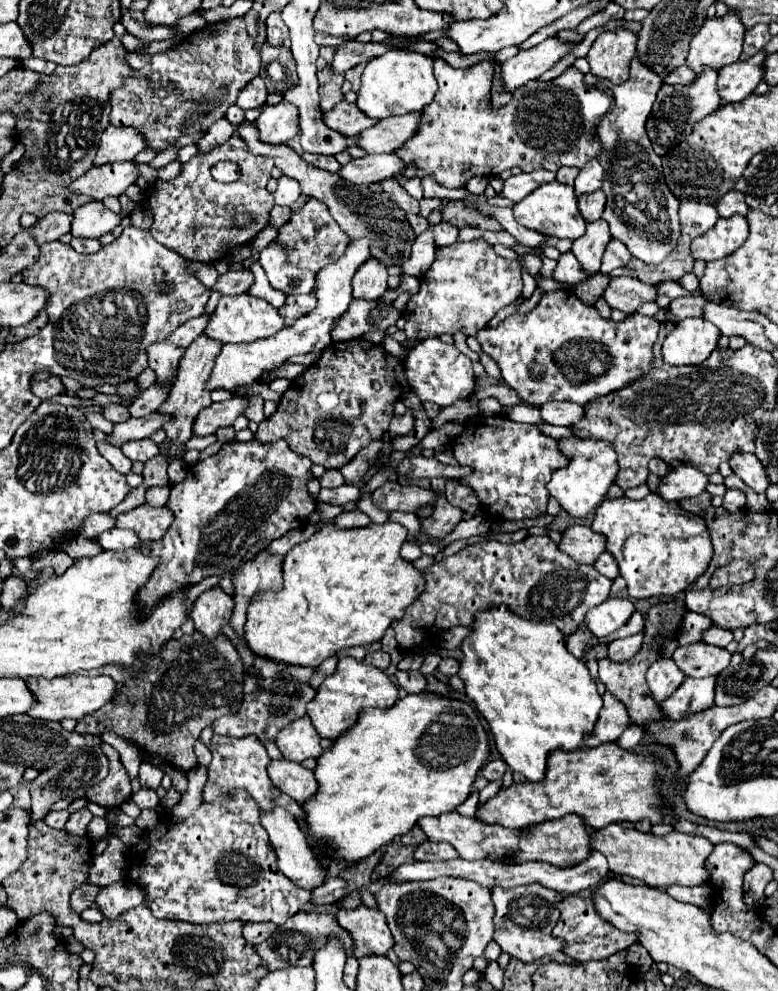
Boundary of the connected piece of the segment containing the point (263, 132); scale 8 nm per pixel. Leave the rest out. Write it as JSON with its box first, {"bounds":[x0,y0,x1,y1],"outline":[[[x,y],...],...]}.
{"bounds":[254,100,300,144],"outline":[[[286,100],[276,106],[262,106],[262,112],[254,124],[258,128],[260,142],[284,144],[300,132],[298,108]]]}

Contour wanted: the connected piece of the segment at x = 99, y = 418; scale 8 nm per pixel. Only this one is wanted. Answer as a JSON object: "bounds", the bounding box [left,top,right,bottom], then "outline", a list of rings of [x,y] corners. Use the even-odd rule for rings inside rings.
{"bounds":[84,412,114,432],"outline":[[[88,412],[88,414],[84,414],[84,418],[90,422],[90,426],[92,426],[92,428],[100,428],[102,432],[110,432],[110,430],[114,428],[114,424],[112,424],[112,422],[108,422],[102,414]]]}

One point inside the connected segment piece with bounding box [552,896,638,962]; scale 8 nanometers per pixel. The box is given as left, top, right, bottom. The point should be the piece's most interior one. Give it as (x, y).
(587, 937)

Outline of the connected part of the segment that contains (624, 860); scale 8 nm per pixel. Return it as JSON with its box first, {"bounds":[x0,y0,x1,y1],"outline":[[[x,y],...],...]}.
{"bounds":[590,824,714,888],"outline":[[[612,824],[602,830],[594,830],[590,836],[590,848],[606,856],[610,874],[614,876],[632,876],[642,878],[650,886],[666,888],[670,884],[678,886],[698,886],[708,882],[708,870],[704,868],[706,852],[712,852],[714,844],[698,834],[668,832],[666,836],[644,834],[638,830],[626,830],[618,824]]]}

